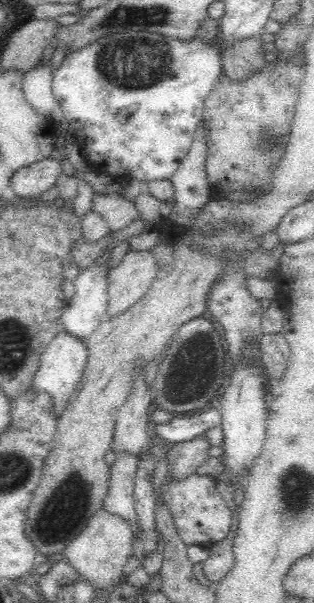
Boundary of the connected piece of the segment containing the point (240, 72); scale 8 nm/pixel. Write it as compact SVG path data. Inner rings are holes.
M260 37L240 40L226 46L222 52L222 69L230 81L243 81L251 73L263 69L267 65L264 59L264 42Z

